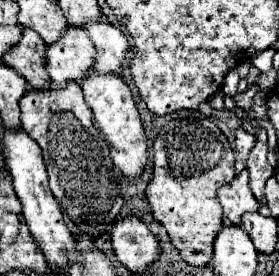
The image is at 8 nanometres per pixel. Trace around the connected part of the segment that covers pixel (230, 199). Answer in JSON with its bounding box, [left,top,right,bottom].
[218,170,258,226]

